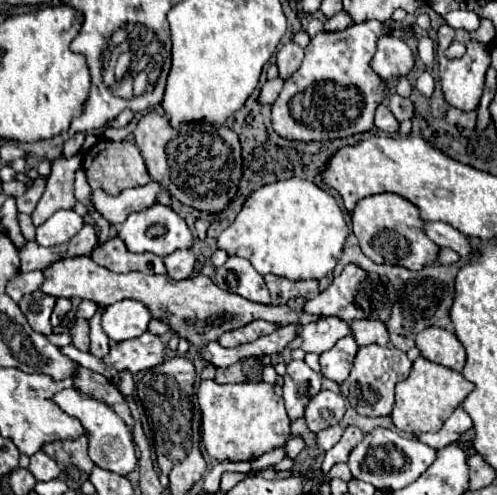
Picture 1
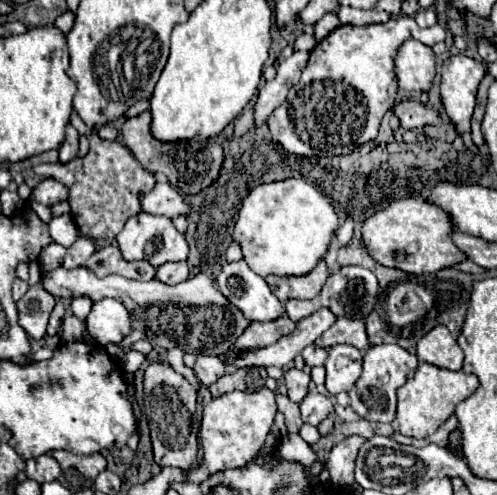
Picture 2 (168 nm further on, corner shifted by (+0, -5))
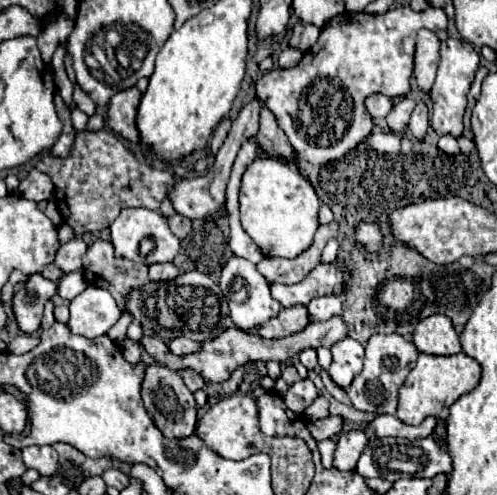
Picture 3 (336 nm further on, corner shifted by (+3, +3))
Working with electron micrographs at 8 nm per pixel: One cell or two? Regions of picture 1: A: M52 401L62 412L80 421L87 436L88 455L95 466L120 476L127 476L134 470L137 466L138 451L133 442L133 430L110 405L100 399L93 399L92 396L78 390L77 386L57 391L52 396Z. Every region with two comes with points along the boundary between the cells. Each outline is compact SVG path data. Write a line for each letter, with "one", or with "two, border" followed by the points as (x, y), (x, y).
A: one

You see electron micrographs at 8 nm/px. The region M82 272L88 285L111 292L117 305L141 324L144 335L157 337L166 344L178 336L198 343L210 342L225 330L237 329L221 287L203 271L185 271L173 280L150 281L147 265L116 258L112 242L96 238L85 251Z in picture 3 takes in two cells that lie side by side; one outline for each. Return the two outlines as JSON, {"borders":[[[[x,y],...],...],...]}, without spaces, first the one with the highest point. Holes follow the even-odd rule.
{"borders":[[[[98,238],[85,251],[82,272],[88,285],[93,284],[111,292],[122,309],[132,288],[139,288],[150,282],[147,265],[116,258],[112,242]]],[[[200,270],[185,271],[173,280],[150,281],[142,287],[132,288],[125,298],[124,311],[131,315],[134,321],[141,324],[144,335],[157,337],[166,344],[178,336],[198,343],[210,342],[210,340],[218,338],[225,330],[237,329],[231,318],[227,299],[222,296],[221,287],[212,276]]]]}

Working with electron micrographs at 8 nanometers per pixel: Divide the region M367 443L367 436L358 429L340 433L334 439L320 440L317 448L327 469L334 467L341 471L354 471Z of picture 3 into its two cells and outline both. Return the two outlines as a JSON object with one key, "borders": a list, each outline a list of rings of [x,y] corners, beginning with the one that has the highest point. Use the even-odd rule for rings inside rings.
{"borders":[[[[358,429],[340,433],[335,439],[333,467],[341,471],[354,471],[358,458],[367,447],[367,436]]],[[[336,439],[320,440],[317,443],[320,459],[323,461],[324,467],[332,468],[334,460],[334,450],[336,447]]]]}

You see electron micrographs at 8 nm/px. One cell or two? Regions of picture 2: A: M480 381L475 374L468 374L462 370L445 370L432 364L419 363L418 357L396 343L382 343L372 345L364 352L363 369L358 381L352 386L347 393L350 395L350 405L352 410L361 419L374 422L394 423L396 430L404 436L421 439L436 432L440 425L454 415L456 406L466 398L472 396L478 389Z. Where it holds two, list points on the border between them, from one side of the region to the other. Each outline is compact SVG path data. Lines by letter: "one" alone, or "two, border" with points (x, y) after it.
A: two, border (419, 363), (407, 380), (396, 391), (395, 421)

